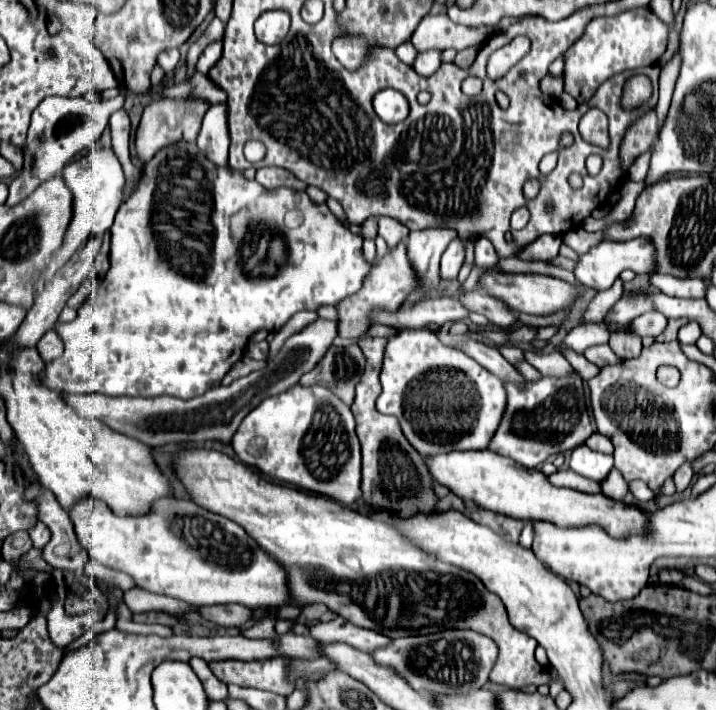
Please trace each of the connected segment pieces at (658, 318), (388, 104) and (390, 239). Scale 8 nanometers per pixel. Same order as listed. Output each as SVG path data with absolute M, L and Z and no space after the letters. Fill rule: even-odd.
M651 312L651 314L635 318L629 326L619 326L615 322L609 322L607 326L609 326L609 332L613 332L613 330L629 330L631 334L635 334L639 338L645 338L645 336L653 336L655 338L655 336L659 336L665 330L667 318L663 314L659 314L659 312Z
M381 90L373 98L373 108L375 108L377 116L381 120L385 120L387 124L401 122L409 114L409 104L407 104L405 96L401 96L401 92L397 92L397 90Z
M381 216L377 220L377 230L379 230L379 236L383 236L387 240L389 248L395 248L397 244L405 242L405 236L409 234L409 228L405 228L399 220L393 220L387 216Z

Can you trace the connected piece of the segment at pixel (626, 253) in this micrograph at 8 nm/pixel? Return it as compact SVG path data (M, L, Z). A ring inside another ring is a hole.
M633 238L627 242L611 242L611 240L603 240L597 246L589 248L589 252L581 254L579 260L575 262L573 274L577 278L579 284L595 288L595 290L607 290L611 288L611 284L619 278L619 274L623 270L633 270L635 274L653 274L653 244L649 244L649 240L645 238Z

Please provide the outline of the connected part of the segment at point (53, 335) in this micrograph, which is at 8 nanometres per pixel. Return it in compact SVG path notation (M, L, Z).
M49 330L49 332L39 340L37 350L39 350L39 354L41 354L41 358L43 358L45 362L55 360L57 356L61 356L61 352L63 352L63 340L61 340L61 336L57 334L57 330Z

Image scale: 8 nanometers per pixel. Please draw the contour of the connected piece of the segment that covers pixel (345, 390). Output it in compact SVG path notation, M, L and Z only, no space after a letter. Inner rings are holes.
M357 344L335 348L331 346L319 364L301 376L301 386L327 386L335 396L339 396L347 406L355 400L355 386L363 374L365 358Z

